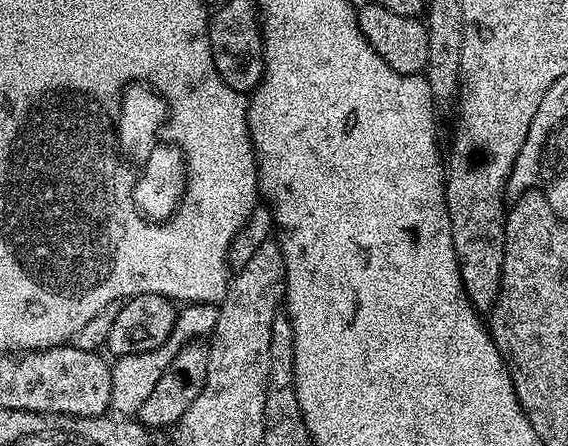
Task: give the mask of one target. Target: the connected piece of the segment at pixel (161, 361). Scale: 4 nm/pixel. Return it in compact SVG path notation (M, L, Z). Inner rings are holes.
M191 303L178 310L176 323L173 326L171 337L164 345L154 350L147 350L137 354L120 356L112 366L112 408L121 415L132 416L138 414L139 409L149 397L155 384L167 369L173 357L179 353L185 344L208 336L219 319L219 305L215 303Z

